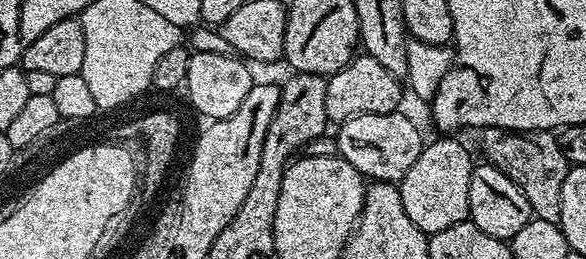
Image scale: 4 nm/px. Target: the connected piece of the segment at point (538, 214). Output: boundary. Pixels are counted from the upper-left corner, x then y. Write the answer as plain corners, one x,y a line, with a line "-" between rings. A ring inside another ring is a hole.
486,127
479,132
480,147
484,150
487,166
497,167
530,201
535,218
551,223
560,222
562,181
569,169
567,157
562,153
557,136
547,131
508,131
505,127

